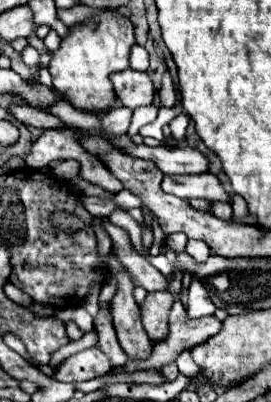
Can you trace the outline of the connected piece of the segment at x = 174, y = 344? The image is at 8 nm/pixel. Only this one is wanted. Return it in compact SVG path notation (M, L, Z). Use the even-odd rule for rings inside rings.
M174 301L174 307L170 311L170 335L164 341L154 343L152 355L146 361L128 361L122 371L138 371L138 369L160 369L166 363L176 361L176 357L184 349L192 349L194 345L200 345L202 341L208 341L214 333L222 329L222 321L214 315L200 317L200 319L188 319L184 307L180 301Z

